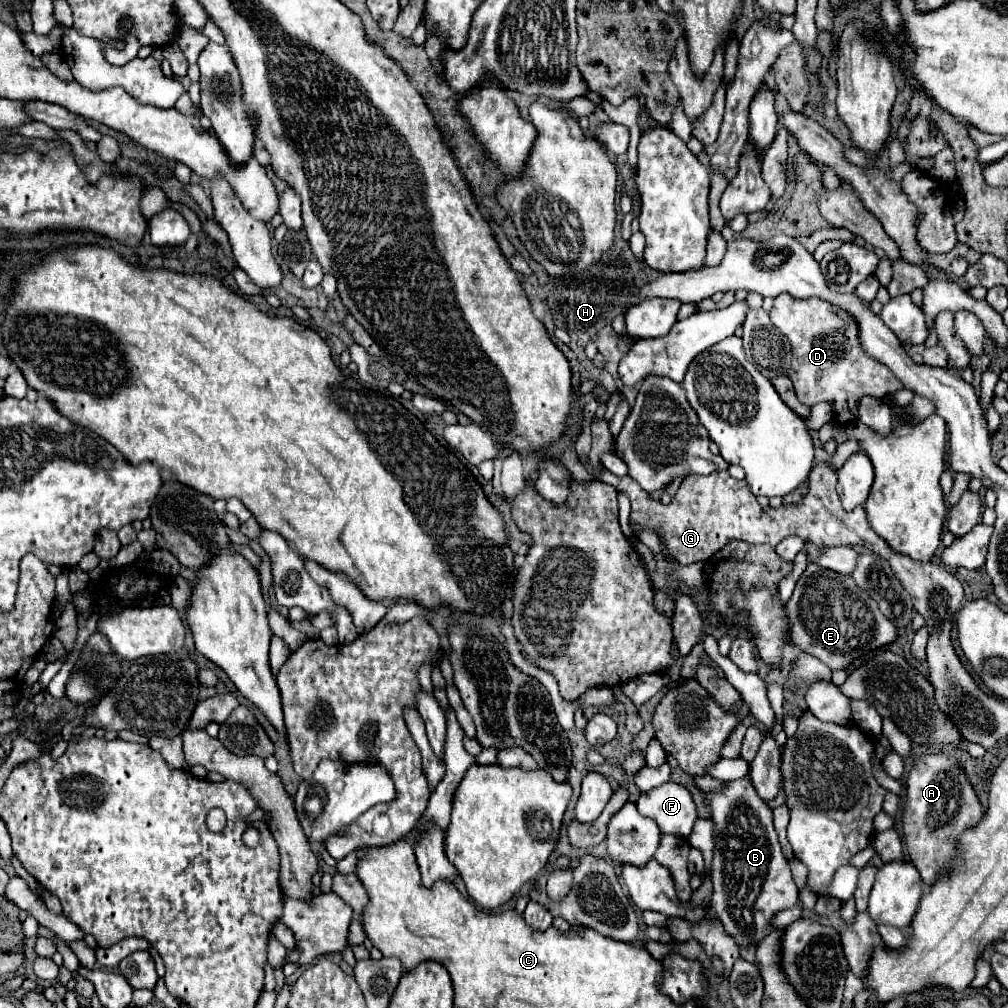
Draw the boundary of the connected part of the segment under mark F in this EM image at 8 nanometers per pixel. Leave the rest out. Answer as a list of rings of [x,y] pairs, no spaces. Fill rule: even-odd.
[[[664,783],[652,791],[640,793],[638,811],[658,823],[662,833],[688,837],[698,819],[696,803],[690,791],[678,783]]]

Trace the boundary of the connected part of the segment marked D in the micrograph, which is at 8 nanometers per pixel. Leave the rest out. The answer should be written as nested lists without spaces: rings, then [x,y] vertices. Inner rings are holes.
[[[782,293],[774,299],[770,321],[792,343],[794,359],[788,369],[788,377],[794,383],[798,399],[804,405],[834,401],[834,419],[840,425],[858,419],[858,401],[864,395],[886,397],[902,389],[902,383],[894,379],[892,371],[888,371],[884,363],[878,363],[860,351],[852,319],[848,319],[844,311],[838,311],[830,303],[820,299],[794,299],[792,295]]]

